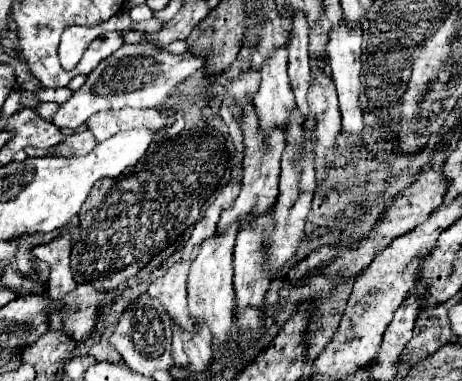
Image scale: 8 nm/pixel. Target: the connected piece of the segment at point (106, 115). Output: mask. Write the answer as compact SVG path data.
M121 108L121 110L103 110L93 114L87 120L87 126L95 134L97 142L103 142L121 130L129 130L135 126L149 126L153 130L161 130L171 126L173 122L175 122L173 116L167 116L157 108L147 108L147 110Z

